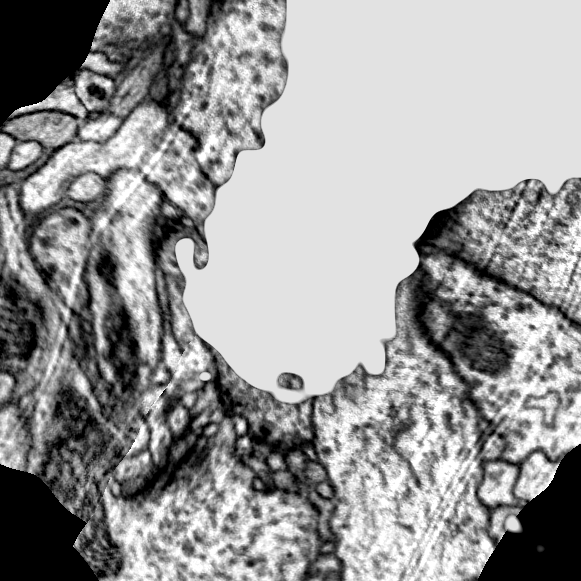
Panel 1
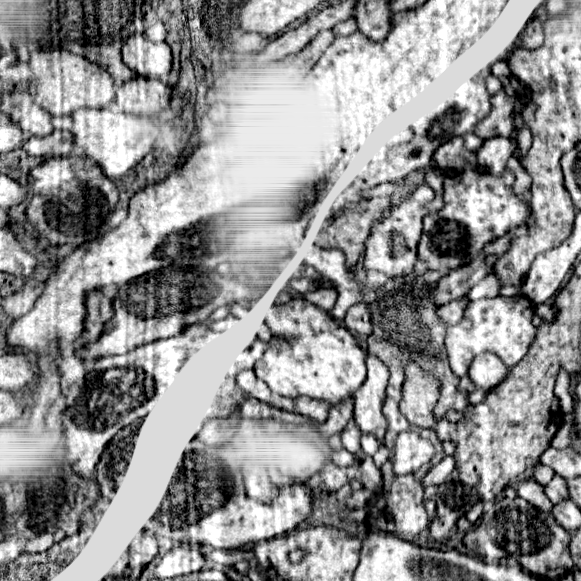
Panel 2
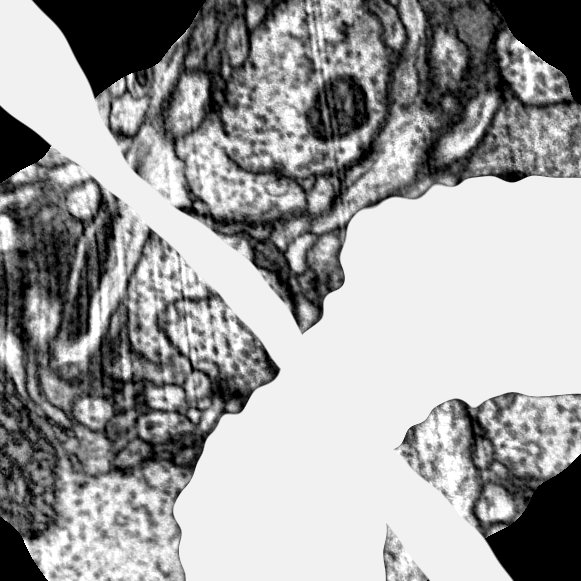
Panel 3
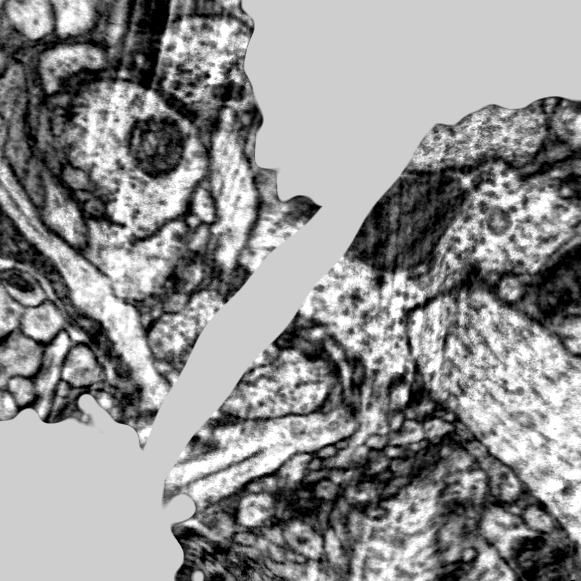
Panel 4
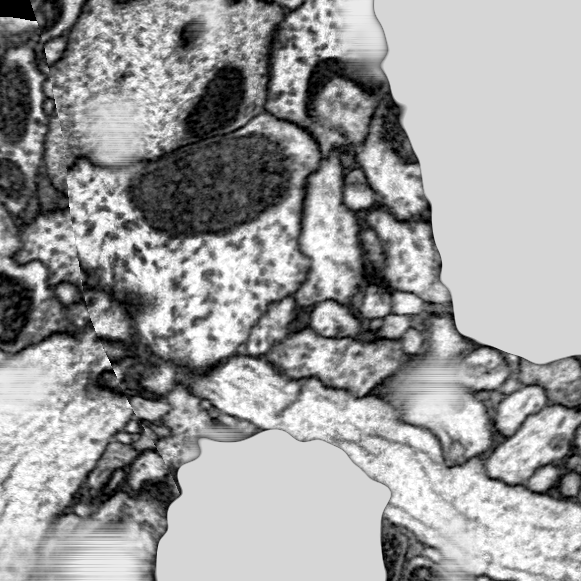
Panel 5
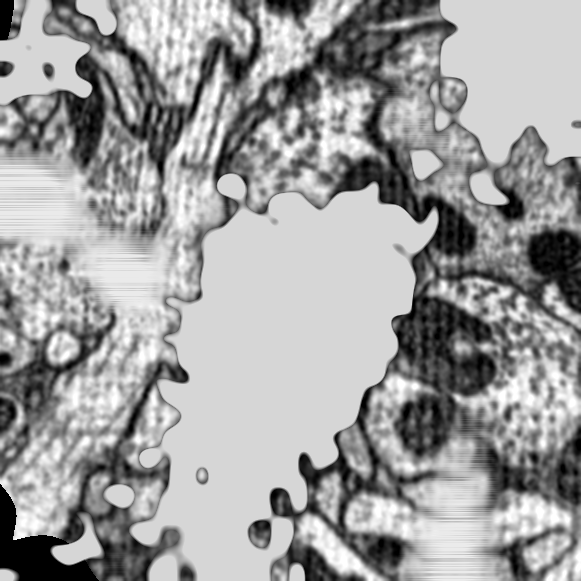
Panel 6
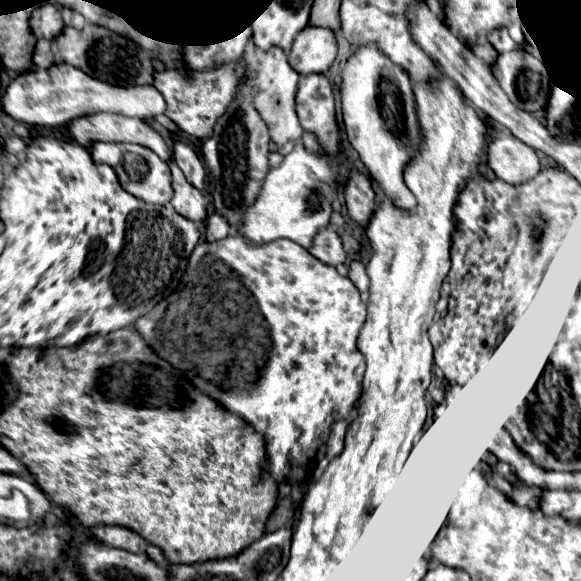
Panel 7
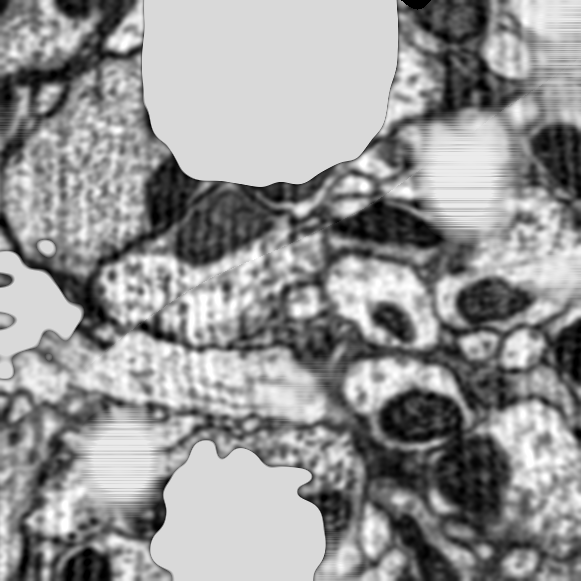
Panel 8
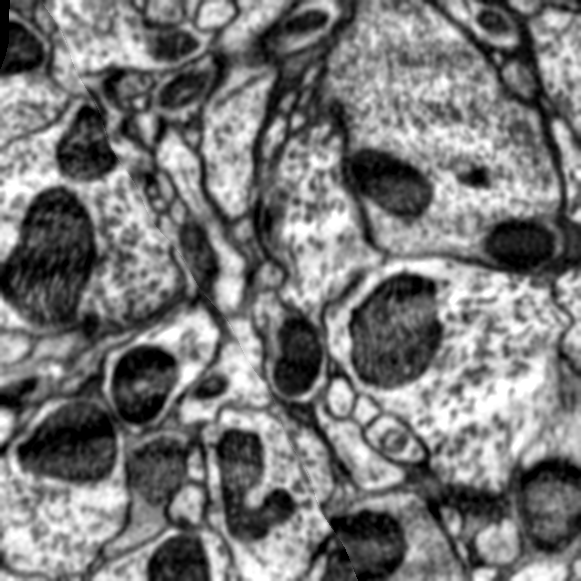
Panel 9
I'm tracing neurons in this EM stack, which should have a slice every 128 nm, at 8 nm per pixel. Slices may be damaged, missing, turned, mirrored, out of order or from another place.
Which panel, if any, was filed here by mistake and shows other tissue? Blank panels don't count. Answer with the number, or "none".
2

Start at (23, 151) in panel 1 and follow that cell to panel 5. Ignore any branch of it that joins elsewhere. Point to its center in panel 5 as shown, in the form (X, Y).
(515, 409)

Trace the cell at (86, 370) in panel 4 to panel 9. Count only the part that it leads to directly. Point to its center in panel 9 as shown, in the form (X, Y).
(187, 506)

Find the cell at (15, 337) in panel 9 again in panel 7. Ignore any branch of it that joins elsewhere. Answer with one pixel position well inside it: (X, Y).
(512, 159)

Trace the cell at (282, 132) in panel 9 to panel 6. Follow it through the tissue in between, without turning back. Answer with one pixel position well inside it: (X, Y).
(275, 95)

